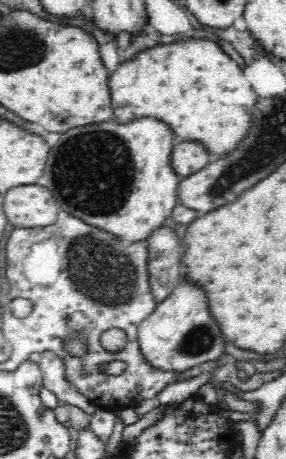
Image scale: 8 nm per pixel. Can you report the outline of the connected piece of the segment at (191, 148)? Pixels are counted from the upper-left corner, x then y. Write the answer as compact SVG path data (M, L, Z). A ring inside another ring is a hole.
M198 139L178 140L174 146L173 165L174 169L184 178L193 172L202 170L214 159L205 142Z

